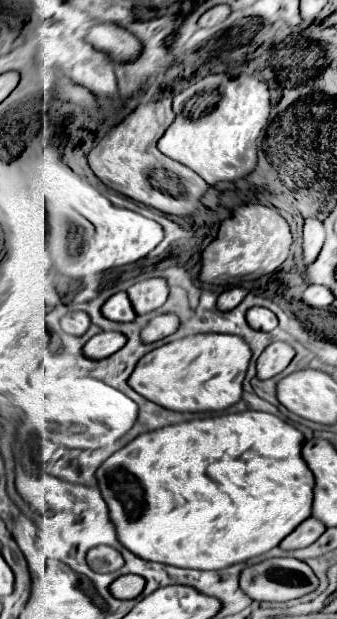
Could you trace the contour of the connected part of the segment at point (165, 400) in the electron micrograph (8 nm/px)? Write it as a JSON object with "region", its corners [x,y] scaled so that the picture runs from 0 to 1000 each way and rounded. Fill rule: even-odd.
{"region":[[[582,540],[487,556],[415,582],[392,601],[392,627],[445,649],[522,666],[659,666],[718,646],[718,617],[748,569],[712,543]]]}

